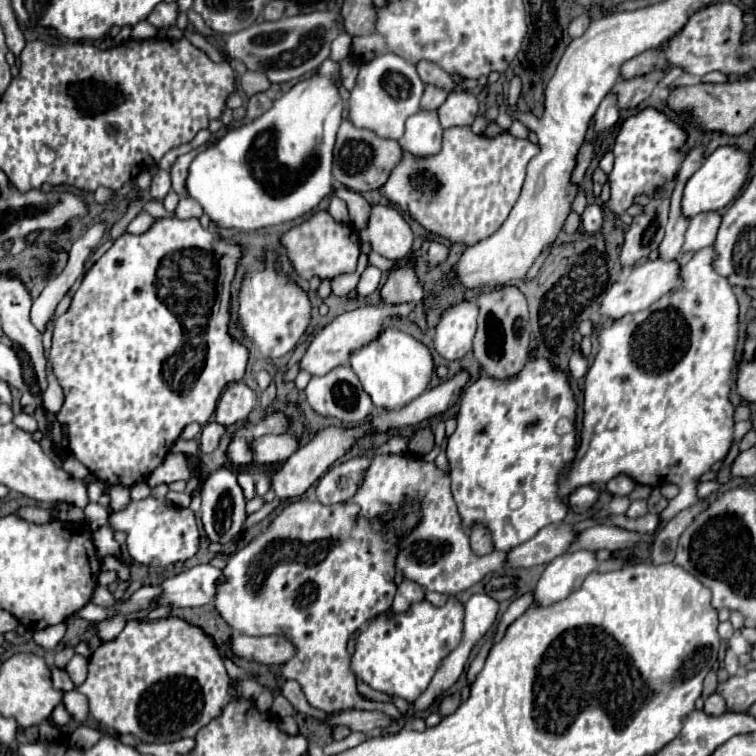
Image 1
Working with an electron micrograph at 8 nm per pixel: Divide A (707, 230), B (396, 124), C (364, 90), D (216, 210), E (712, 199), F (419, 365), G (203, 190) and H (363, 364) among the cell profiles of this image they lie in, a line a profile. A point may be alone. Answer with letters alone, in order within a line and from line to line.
A
B C
D G
E
F H

